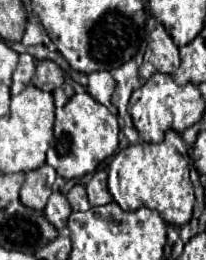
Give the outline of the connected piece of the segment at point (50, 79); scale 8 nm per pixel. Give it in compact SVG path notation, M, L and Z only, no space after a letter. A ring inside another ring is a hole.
M39 61L31 83L43 91L55 91L63 85L63 71L53 61Z

